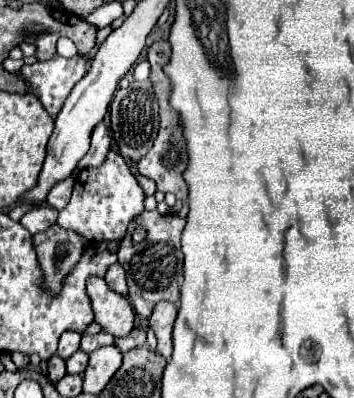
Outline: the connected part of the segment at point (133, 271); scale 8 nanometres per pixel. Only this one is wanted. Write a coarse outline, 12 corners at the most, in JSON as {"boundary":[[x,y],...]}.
{"boundary":[[143,210],[119,246],[129,300],[149,318],[179,300],[185,220]]}

